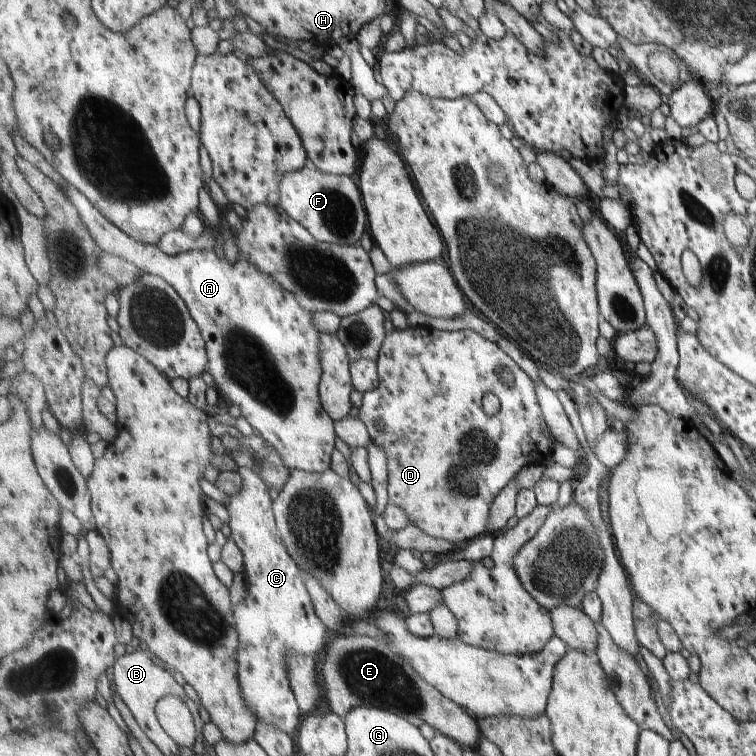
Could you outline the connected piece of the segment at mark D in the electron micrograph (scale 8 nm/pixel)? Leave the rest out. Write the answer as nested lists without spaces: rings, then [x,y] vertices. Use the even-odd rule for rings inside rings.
[[[427,325],[405,328],[405,330],[395,329],[385,336],[385,341],[383,342],[383,346],[381,346],[381,351],[376,361],[379,384],[373,391],[364,394],[362,407],[358,413],[365,426],[367,426],[372,441],[377,442],[379,446],[383,446],[385,452],[387,452],[390,502],[399,504],[409,514],[409,518],[413,520],[413,523],[431,537],[449,540],[454,545],[460,546],[483,537],[489,531],[489,518],[491,518],[489,514],[492,511],[491,505],[504,488],[509,486],[511,480],[514,480],[525,466],[534,464],[545,465],[547,460],[552,459],[550,454],[551,440],[543,432],[543,424],[548,423],[541,409],[541,402],[539,402],[539,396],[537,396],[537,386],[534,384],[535,381],[504,349],[501,349],[500,345],[487,340],[487,338],[481,336],[480,333],[474,332],[472,329],[447,332],[428,327]],[[503,368],[509,368],[513,372],[513,376],[515,376],[515,382],[513,384],[505,384],[501,380],[501,372],[499,370],[503,370]],[[489,393],[496,395],[501,403],[499,412],[492,416],[489,416],[483,410],[483,398],[485,398],[485,394]],[[377,420],[383,422],[384,428],[377,429]]]

